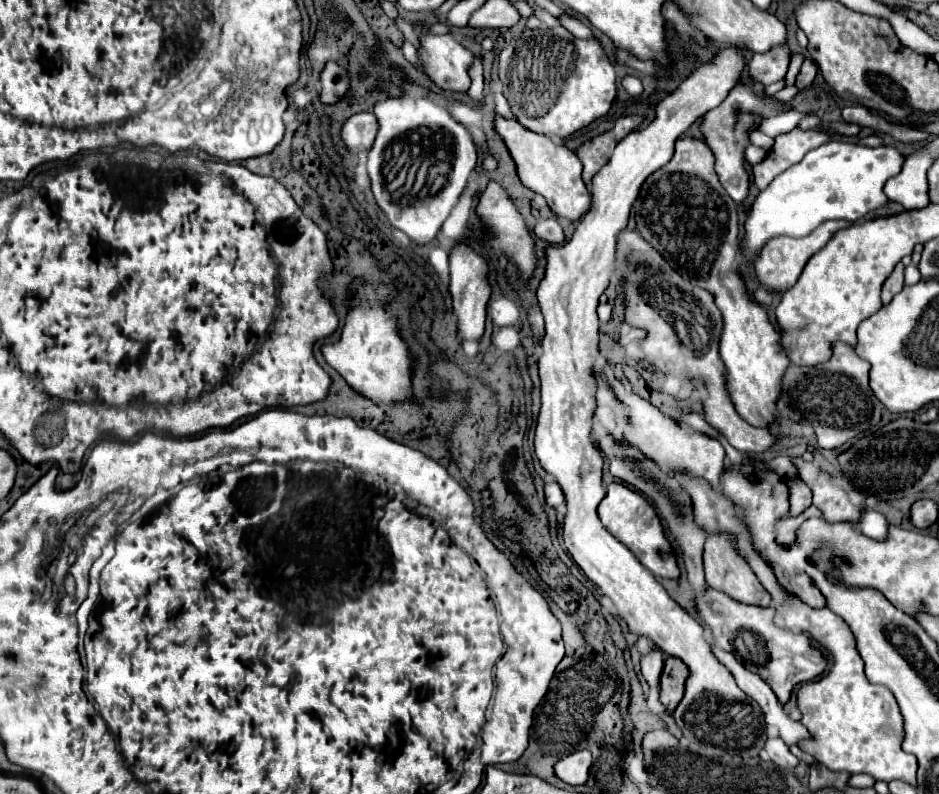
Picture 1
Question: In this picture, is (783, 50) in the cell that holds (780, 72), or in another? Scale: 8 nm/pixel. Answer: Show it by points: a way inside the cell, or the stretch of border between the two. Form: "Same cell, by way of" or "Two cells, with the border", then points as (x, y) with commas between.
Same cell, by way of (783, 61)

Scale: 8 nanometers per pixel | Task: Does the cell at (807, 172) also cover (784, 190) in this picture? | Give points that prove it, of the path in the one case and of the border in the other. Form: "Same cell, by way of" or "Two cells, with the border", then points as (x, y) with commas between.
Same cell, by way of (795, 184)

